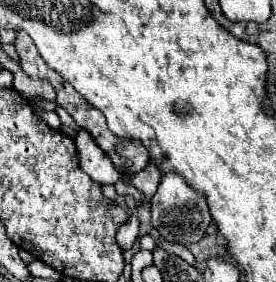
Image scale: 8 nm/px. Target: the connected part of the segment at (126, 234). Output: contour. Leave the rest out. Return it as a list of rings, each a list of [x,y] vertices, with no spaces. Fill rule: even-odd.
[[[134,214],[130,216],[130,220],[126,224],[120,226],[120,230],[116,234],[116,240],[118,240],[118,246],[122,250],[134,248],[134,244],[140,240],[140,222],[138,222],[138,218]]]

